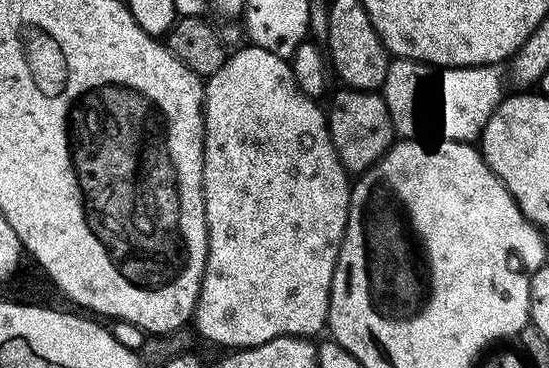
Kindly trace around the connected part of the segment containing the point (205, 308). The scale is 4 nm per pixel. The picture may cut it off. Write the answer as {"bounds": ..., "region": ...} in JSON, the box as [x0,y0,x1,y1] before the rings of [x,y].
{"bounds":[194,44,350,348],"region":[[[245,44],[241,50],[234,49],[227,55],[225,63],[213,75],[206,78],[204,82],[204,171],[202,180],[204,181],[204,211],[206,212],[206,228],[208,229],[208,259],[206,268],[202,276],[200,285],[200,295],[196,301],[196,312],[194,315],[194,327],[208,342],[213,342],[216,346],[228,346],[224,348],[243,348],[245,346],[257,346],[266,344],[275,338],[308,338],[316,334],[319,330],[325,329],[328,321],[328,301],[330,300],[330,288],[332,287],[332,273],[336,267],[336,261],[340,255],[340,242],[344,238],[344,229],[348,223],[348,196],[350,193],[350,174],[340,163],[338,152],[331,140],[331,132],[328,130],[328,119],[325,111],[320,111],[321,103],[315,98],[308,98],[300,90],[295,82],[294,72],[290,65],[289,59],[279,58],[274,53],[264,48],[256,47],[251,44]]]}

